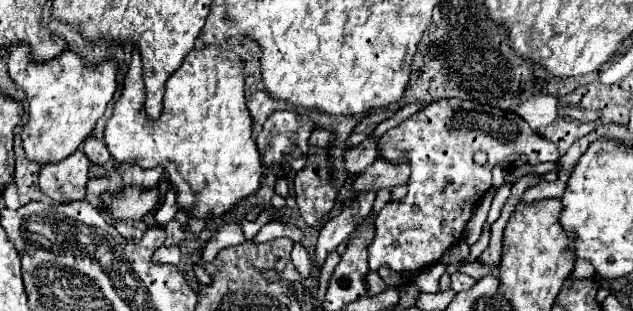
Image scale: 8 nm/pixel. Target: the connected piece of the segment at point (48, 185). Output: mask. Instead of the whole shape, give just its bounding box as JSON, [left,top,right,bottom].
[40,149,88,203]

